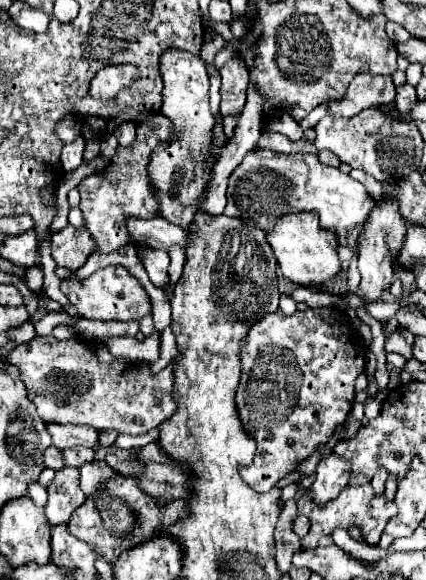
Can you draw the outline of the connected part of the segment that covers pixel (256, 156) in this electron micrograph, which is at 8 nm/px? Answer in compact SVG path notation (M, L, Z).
M251 150L243 162L229 176L227 188L227 216L243 214L243 218L255 218L257 226L269 232L275 216L305 210L317 212L325 228L339 232L339 242L345 244L345 232L349 226L363 230L363 222L373 210L375 200L367 194L365 186L353 180L339 168L321 164L315 154L279 154L273 150Z

